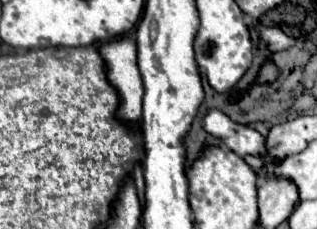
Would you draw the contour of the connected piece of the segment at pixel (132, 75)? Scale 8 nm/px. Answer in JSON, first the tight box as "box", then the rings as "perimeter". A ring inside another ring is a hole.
{"box":[99,39,141,123],"perimeter":[[[119,39],[119,41],[111,41],[111,43],[103,43],[99,53],[105,59],[107,77],[109,77],[111,85],[117,89],[119,99],[121,99],[119,109],[117,109],[117,117],[127,123],[141,121],[141,73],[137,73],[137,45],[135,45],[135,41],[133,39]]]}

